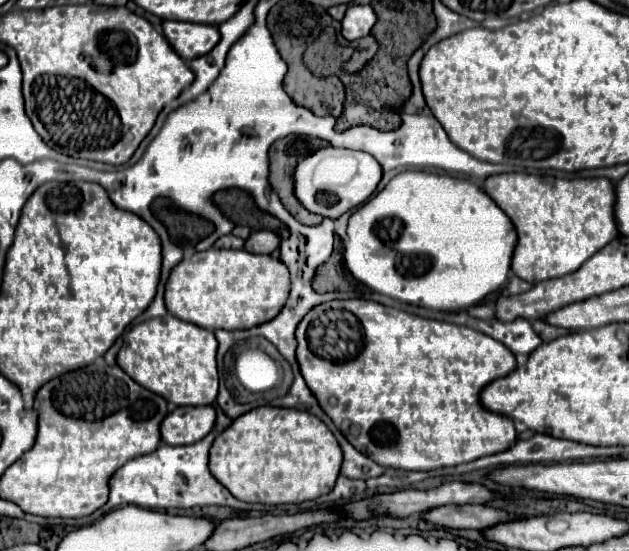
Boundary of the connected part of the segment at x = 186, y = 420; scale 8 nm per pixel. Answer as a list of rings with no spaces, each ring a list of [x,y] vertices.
[[[178,406],[172,410],[162,426],[162,442],[172,446],[194,444],[202,440],[216,424],[216,410],[212,406]]]

